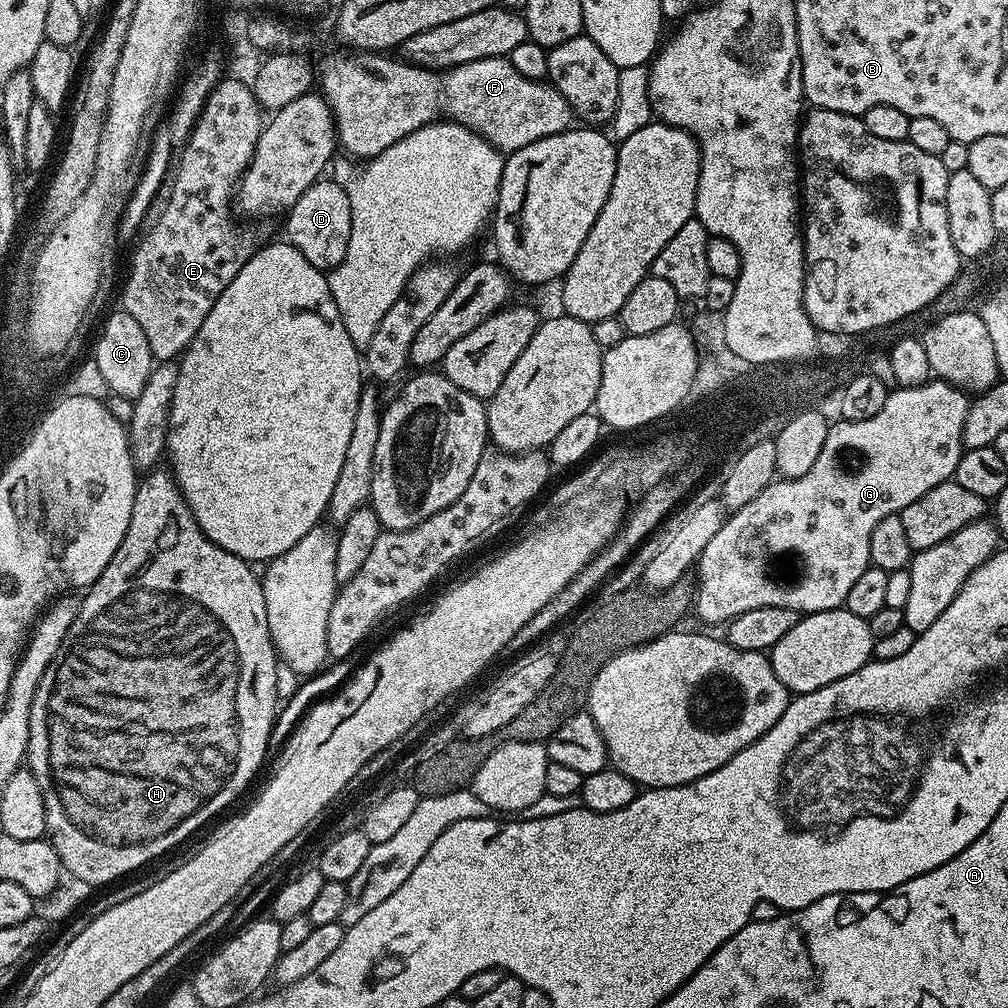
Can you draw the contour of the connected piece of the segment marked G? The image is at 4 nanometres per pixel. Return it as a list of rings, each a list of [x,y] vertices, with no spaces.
[[[939,378],[929,379],[927,384],[910,386],[909,388],[893,387],[886,398],[886,406],[874,414],[874,418],[865,420],[840,420],[839,423],[833,423],[826,434],[826,442],[822,446],[822,454],[818,454],[818,462],[810,466],[802,478],[786,480],[777,478],[773,480],[758,498],[753,498],[751,502],[746,502],[746,506],[735,509],[725,519],[724,525],[710,538],[706,550],[702,550],[698,561],[698,587],[695,589],[694,612],[701,616],[708,624],[720,624],[734,619],[738,614],[746,610],[754,610],[758,606],[786,606],[790,610],[801,614],[810,612],[825,612],[831,608],[839,608],[843,605],[846,594],[850,594],[856,579],[862,575],[862,570],[866,570],[872,564],[870,558],[870,534],[874,534],[874,526],[882,522],[882,518],[895,516],[910,502],[918,502],[926,490],[934,490],[942,482],[953,479],[956,475],[956,467],[960,461],[960,455],[965,452],[964,446],[964,427],[968,417],[968,405],[970,396],[965,389],[956,387],[955,384],[947,384],[945,380]]]

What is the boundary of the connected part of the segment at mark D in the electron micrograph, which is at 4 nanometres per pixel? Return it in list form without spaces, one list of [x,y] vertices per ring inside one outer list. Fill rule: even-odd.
[[[321,178],[311,184],[298,202],[292,204],[287,213],[287,241],[316,269],[329,272],[345,260],[346,247],[350,240],[350,198],[347,187],[340,181]]]

